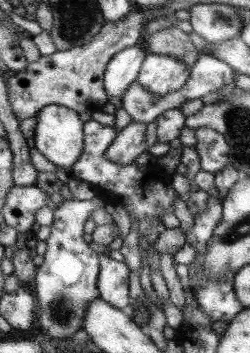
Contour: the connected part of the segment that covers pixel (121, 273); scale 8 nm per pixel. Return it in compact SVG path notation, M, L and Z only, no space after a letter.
M102 254L101 274L98 275L100 298L123 311L127 311L130 304L130 297L128 296L130 271L124 262L110 258L109 254Z

